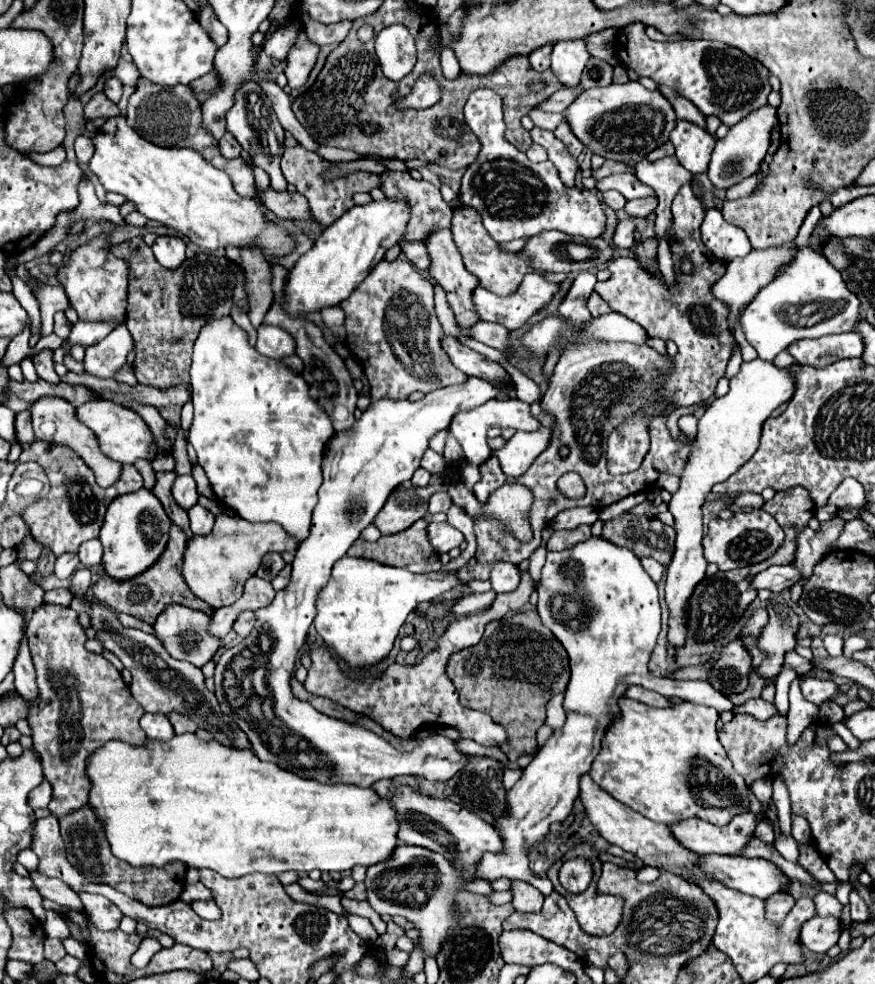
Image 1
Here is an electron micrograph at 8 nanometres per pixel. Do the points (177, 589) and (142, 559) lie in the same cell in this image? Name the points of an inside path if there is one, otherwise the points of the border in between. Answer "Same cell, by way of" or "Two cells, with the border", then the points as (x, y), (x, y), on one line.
Two cells, with the border (106, 574), (110, 579), (121, 582), (134, 579), (134, 577), (145, 573), (150, 567), (153, 567), (153, 564), (157, 563), (169, 541)

